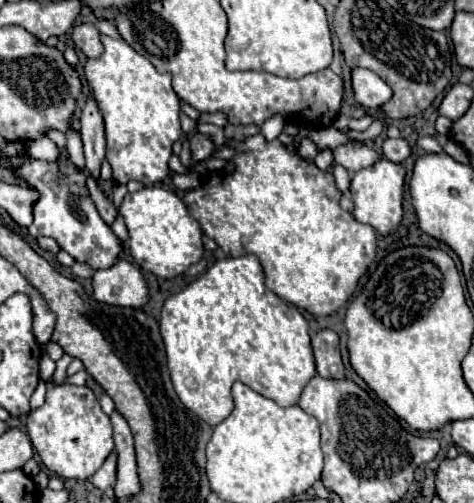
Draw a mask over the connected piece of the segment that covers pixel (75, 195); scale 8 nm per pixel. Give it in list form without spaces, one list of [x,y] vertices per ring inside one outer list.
[[[61,153],[61,163],[43,163],[31,157],[23,157],[17,173],[29,181],[41,193],[41,199],[33,207],[35,221],[28,228],[33,237],[55,237],[59,247],[65,249],[75,261],[87,263],[89,267],[109,269],[113,267],[121,253],[123,241],[111,231],[111,227],[99,217],[95,205],[89,199],[89,191],[85,187],[85,173],[79,173],[67,159],[67,153]]]

